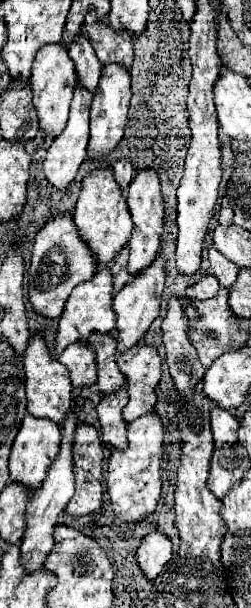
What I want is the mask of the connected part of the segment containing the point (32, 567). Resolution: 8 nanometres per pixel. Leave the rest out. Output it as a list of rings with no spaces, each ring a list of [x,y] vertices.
[[[71,412],[63,424],[63,442],[61,442],[61,450],[57,460],[53,462],[53,466],[47,472],[47,480],[43,482],[43,486],[33,492],[33,498],[29,500],[29,508],[25,512],[25,534],[21,540],[21,564],[25,574],[33,574],[37,570],[43,568],[45,558],[49,556],[51,548],[53,548],[53,528],[57,524],[59,514],[63,512],[63,508],[67,506],[67,502],[73,498],[73,490],[75,490],[75,476],[73,476],[73,432],[77,428],[77,416],[75,412]]]

